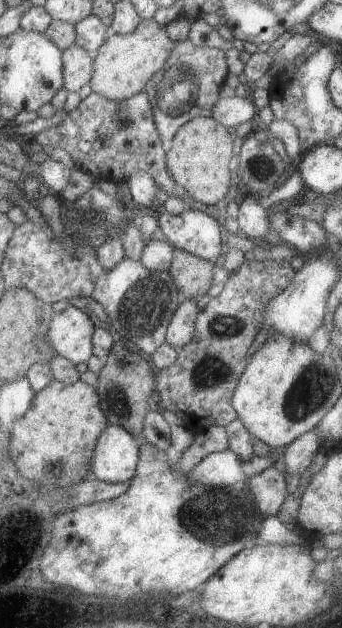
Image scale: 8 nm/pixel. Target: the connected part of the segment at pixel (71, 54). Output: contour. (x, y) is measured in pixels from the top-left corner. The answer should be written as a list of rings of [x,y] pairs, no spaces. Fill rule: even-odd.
[[[79,44],[64,50],[66,63],[66,89],[79,92],[85,85],[92,83],[96,74],[96,58]]]

